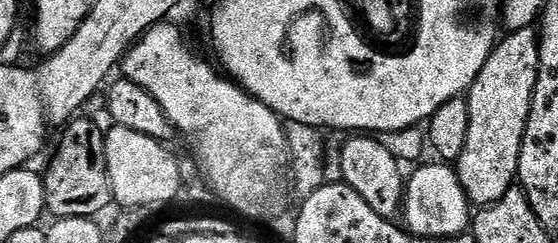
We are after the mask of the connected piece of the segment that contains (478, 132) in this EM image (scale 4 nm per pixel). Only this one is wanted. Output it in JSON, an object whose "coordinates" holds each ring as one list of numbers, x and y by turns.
{"coordinates":[[534,28,509,31,494,47,468,91,468,140,458,157,456,173,475,207,490,206,515,185,520,148,538,79,538,35]]}

